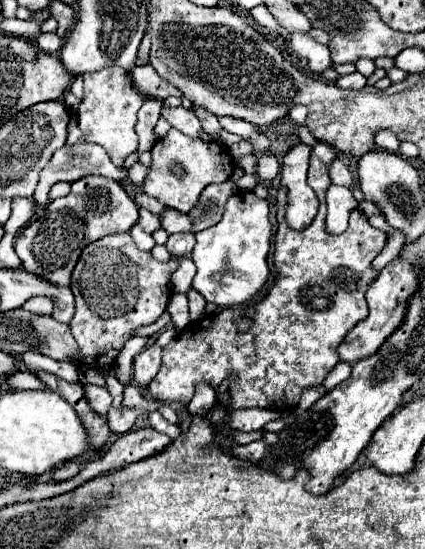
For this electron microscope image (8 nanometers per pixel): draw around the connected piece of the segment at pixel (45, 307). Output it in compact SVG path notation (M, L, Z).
M32 297L30 301L26 301L22 305L22 309L30 311L34 315L50 315L52 313L52 307L54 307L54 303L48 297Z

